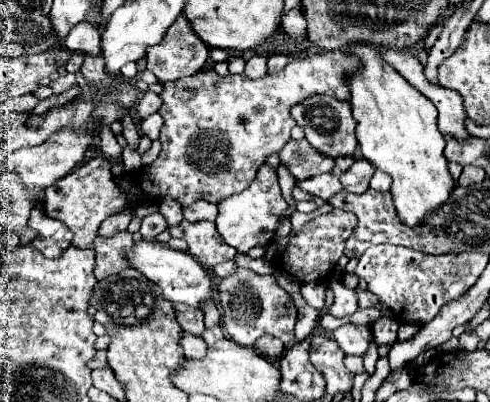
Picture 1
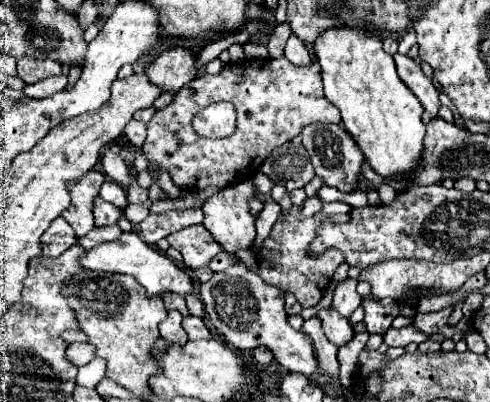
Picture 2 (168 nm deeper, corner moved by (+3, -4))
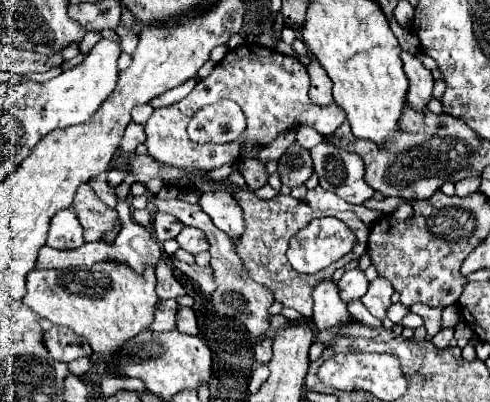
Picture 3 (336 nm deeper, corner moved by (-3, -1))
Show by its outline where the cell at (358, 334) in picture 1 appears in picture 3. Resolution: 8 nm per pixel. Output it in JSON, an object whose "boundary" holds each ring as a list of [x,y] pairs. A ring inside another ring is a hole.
{"boundary":[[[326,280],[314,288],[314,324],[318,330],[342,328],[350,322],[350,312],[340,300],[338,286],[332,280]]]}

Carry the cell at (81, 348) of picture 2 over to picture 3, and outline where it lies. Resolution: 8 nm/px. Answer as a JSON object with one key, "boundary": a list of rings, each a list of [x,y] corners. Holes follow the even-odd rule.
{"boundary":[[[84,356],[84,358],[78,358],[78,360],[70,362],[70,364],[68,364],[68,368],[70,368],[70,372],[72,372],[72,374],[76,374],[76,376],[82,376],[82,374],[86,374],[86,372],[90,370],[90,358],[88,358],[88,356]]]}

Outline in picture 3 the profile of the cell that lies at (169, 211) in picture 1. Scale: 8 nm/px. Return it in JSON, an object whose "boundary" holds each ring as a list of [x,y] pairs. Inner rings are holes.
{"boundary":[[[130,122],[126,132],[124,132],[124,138],[122,138],[122,144],[120,144],[120,152],[122,154],[132,154],[136,150],[138,144],[142,144],[146,140],[146,134],[144,134],[144,126],[136,124],[136,122]]]}

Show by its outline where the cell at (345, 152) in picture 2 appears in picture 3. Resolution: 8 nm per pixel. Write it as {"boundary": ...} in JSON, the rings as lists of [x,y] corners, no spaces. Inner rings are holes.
{"boundary":[[[324,138],[312,150],[314,172],[324,190],[332,190],[350,204],[362,204],[374,190],[364,180],[364,162],[356,152],[346,152]]]}

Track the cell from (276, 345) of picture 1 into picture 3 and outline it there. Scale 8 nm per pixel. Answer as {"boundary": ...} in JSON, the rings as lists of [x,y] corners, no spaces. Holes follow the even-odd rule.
{"boundary":[[[270,338],[260,340],[260,342],[254,346],[254,356],[256,356],[258,362],[268,364],[270,358],[272,358],[272,340],[270,340]]]}

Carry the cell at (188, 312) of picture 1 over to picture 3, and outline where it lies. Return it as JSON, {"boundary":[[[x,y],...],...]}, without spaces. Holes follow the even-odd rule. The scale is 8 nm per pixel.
{"boundary":[[[166,262],[158,264],[158,268],[156,268],[156,278],[158,278],[158,296],[160,296],[162,300],[170,300],[170,298],[176,300],[178,296],[184,296],[184,294],[186,294],[184,286],[174,278],[170,264],[166,264]]]}

